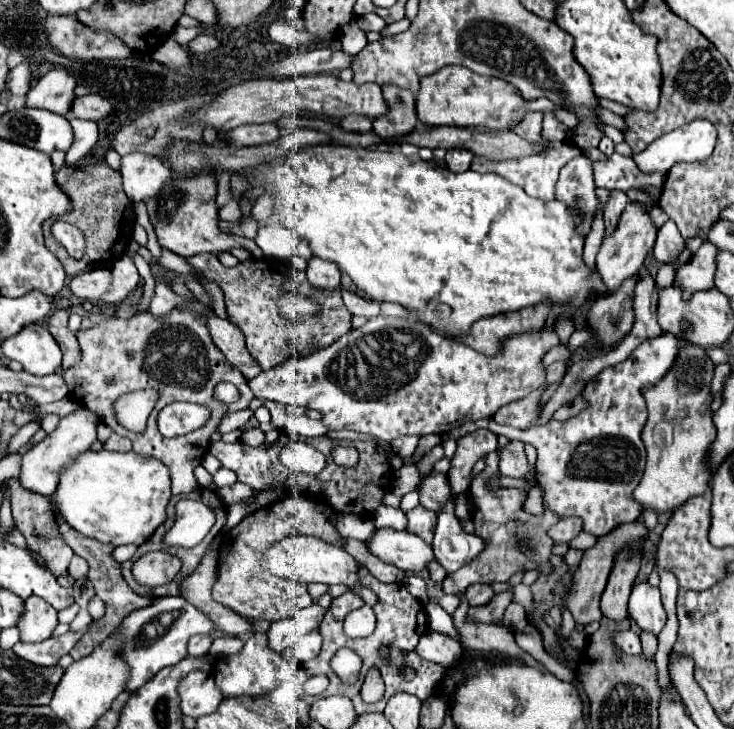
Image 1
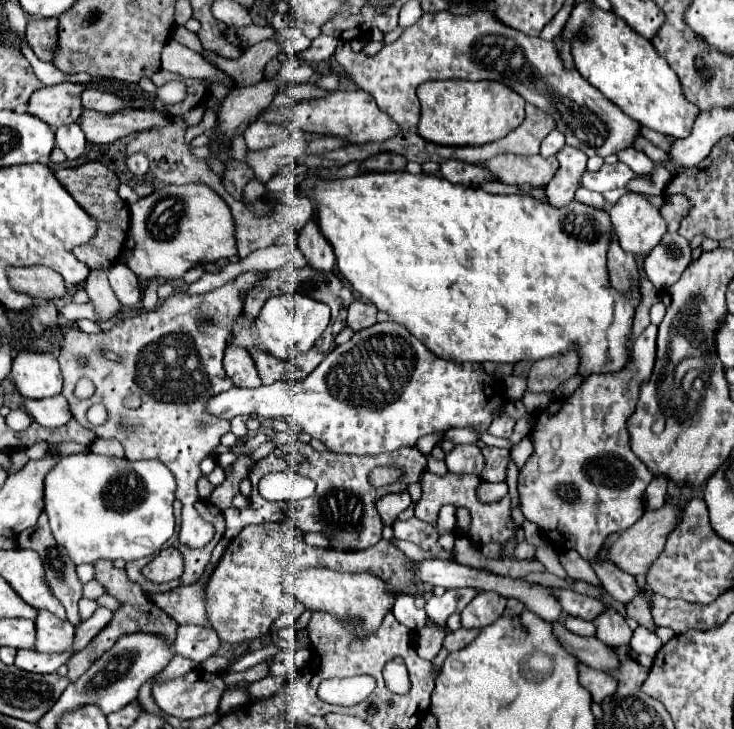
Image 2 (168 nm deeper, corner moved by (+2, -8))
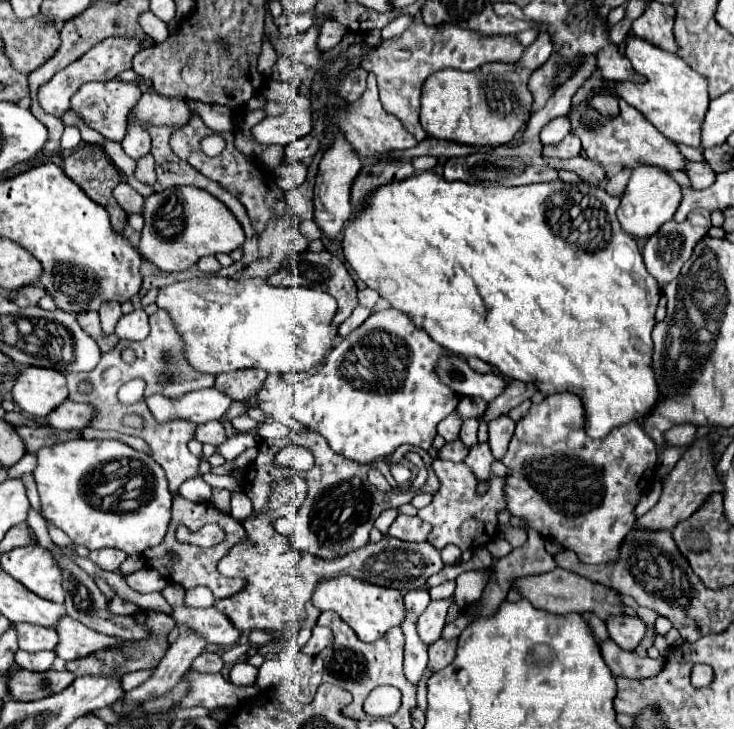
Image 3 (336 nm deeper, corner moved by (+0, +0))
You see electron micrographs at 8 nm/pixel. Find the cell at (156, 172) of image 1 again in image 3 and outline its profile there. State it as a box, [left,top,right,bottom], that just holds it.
[121,120,151,160]

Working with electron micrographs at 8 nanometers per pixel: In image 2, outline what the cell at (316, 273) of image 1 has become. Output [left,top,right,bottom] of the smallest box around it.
[299,216,335,272]

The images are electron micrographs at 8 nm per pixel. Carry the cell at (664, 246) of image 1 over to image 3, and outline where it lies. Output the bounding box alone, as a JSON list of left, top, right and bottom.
[643,210,711,286]

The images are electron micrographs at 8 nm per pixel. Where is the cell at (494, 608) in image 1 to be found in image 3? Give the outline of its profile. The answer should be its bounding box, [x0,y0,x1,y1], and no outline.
[429,638,457,670]

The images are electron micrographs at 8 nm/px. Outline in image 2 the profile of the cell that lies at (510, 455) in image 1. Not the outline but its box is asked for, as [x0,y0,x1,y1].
[481,448,509,482]

